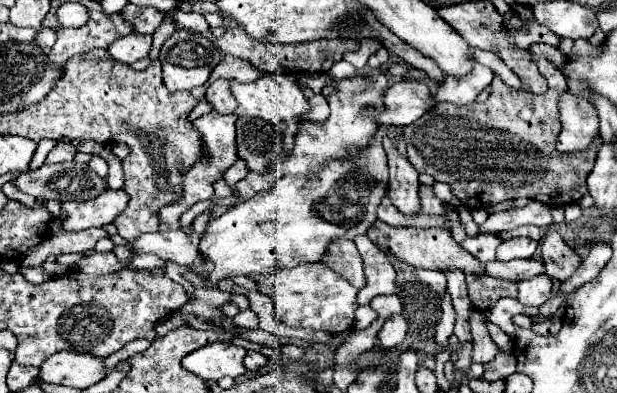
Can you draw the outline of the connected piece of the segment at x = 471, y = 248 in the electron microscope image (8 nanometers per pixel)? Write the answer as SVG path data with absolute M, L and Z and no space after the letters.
M479 233L475 237L467 237L461 245L479 261L487 263L487 261L495 261L495 249L499 247L501 237L499 235L491 235L491 233Z

